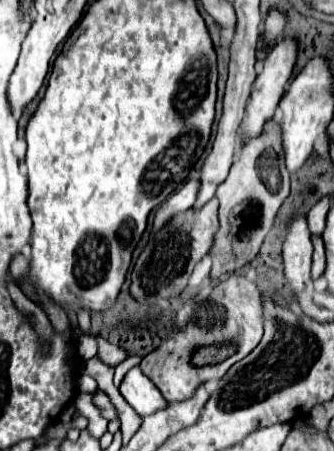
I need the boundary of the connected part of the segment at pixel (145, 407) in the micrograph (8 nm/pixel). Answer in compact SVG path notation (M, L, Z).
M134 367L128 371L120 385L120 393L126 399L126 403L140 415L152 415L160 409L168 407L168 401L164 395L158 391L158 387L140 371L140 367Z

